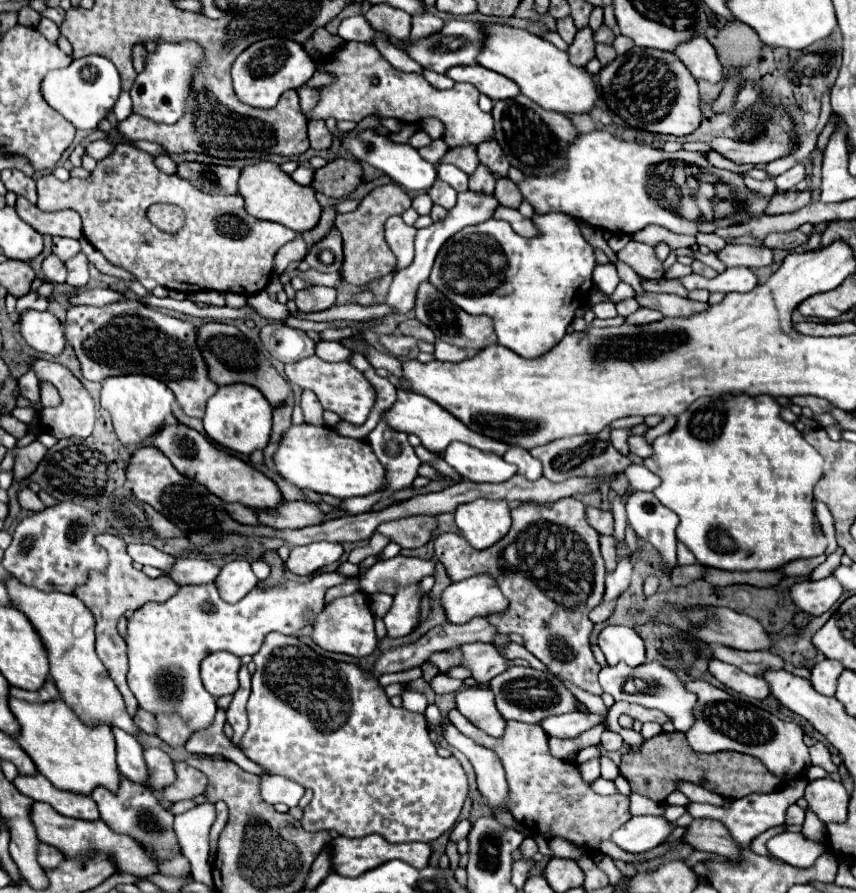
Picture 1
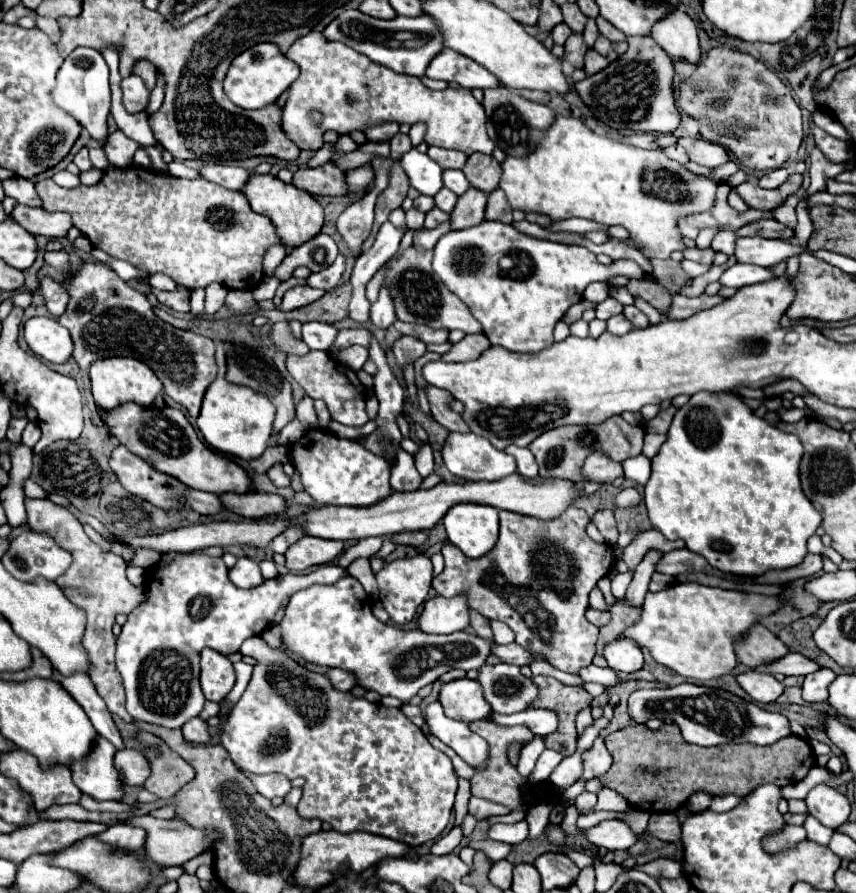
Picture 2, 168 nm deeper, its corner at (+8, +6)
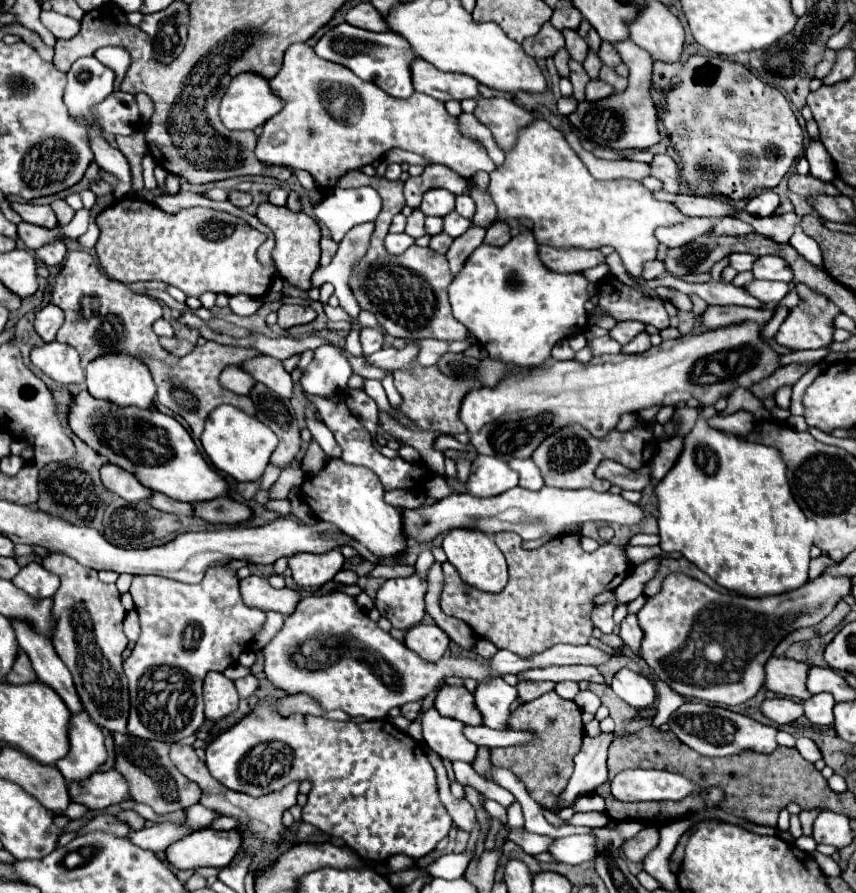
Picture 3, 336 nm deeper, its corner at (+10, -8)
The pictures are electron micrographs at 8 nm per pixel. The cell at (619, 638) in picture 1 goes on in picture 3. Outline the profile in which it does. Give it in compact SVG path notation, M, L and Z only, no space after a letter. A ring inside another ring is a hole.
M622 668L614 674L612 690L634 708L648 708L656 696L654 686L642 674L636 674L628 668Z

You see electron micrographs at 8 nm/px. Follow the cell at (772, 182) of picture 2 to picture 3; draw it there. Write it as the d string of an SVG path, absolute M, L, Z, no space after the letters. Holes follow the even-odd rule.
M762 190L760 194L752 196L748 206L744 208L752 216L772 216L772 212L778 208L780 196L772 190Z

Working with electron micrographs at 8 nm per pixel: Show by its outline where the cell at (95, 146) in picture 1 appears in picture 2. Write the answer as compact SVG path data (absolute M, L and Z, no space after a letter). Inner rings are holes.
M116 130L114 134L110 134L108 146L104 146L108 160L116 168L130 168L130 166L134 166L132 158L134 158L134 152L138 148L140 148L140 144L134 142L132 138L128 138L122 130Z

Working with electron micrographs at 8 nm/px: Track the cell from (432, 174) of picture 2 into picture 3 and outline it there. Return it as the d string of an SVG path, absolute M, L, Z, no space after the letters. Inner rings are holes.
M430 188L430 192L424 194L420 210L426 216L446 216L454 210L454 194L446 192L444 188Z

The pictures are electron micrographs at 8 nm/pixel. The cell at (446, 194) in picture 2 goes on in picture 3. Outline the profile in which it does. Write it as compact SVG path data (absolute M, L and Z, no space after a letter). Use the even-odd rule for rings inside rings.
M450 212L450 214L446 214L442 220L444 220L444 230L446 230L446 234L450 234L452 238L462 236L462 234L466 232L466 228L470 226L470 220L462 218L458 212Z

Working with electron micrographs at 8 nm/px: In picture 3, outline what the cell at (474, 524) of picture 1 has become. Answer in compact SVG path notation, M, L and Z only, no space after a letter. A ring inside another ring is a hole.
M452 528L444 540L442 540L442 550L448 556L448 562L460 572L462 580L470 586L476 586L478 590L484 592L500 592L506 582L508 582L508 568L502 552L498 552L498 546L494 544L494 538L486 532L480 530L470 530L470 528Z

